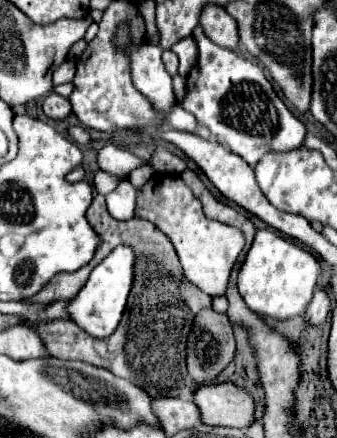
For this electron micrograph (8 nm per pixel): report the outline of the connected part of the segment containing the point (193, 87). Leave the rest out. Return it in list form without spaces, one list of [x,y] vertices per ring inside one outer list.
[[[201,28],[193,30],[193,38],[199,48],[199,60],[187,78],[187,96],[181,106],[197,118],[197,124],[209,128],[219,144],[239,154],[249,166],[255,166],[269,152],[301,148],[305,126],[287,110],[263,70],[253,60],[213,44]]]

